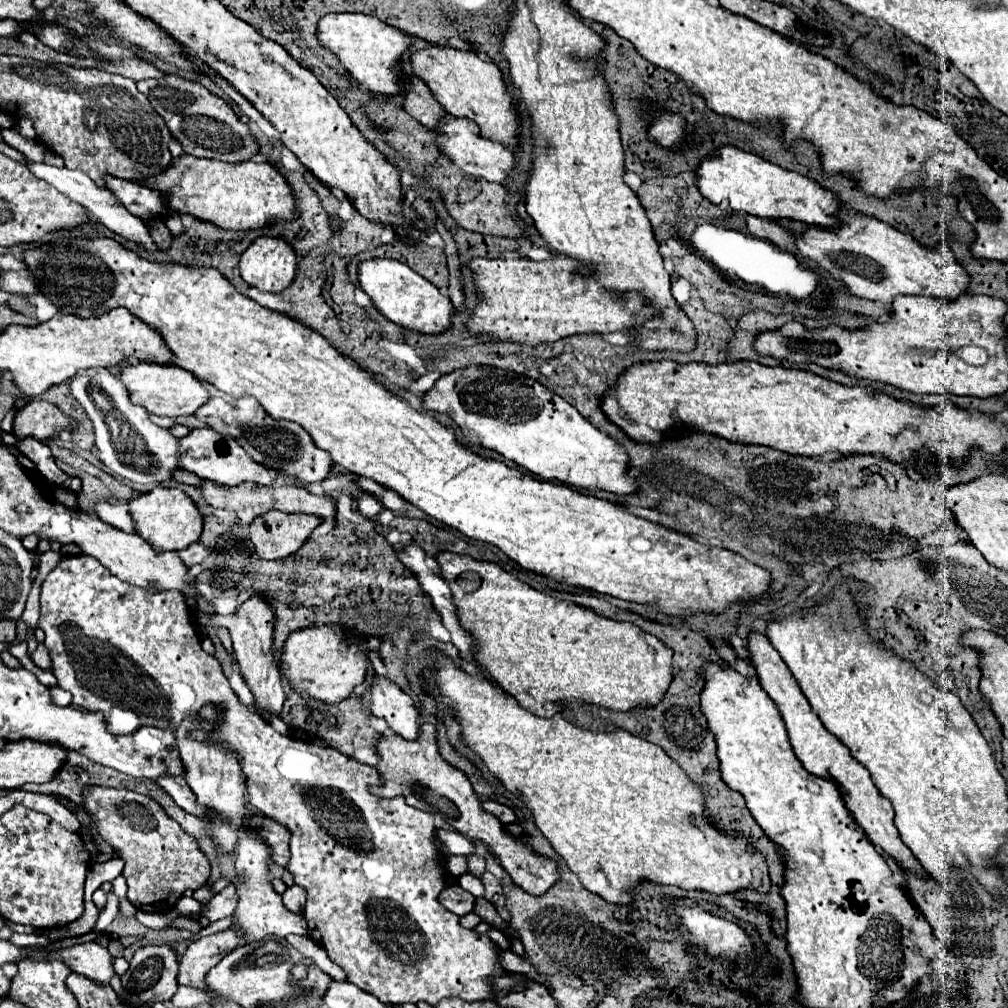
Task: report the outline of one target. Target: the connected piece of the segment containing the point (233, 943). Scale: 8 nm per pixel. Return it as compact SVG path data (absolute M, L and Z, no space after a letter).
M232 928L192 942L180 960L178 984L204 986L204 974L216 966L224 954L232 952L240 944L242 942L236 938L236 934L232 934Z

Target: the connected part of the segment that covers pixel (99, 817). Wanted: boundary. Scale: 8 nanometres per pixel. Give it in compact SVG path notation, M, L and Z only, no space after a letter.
M86 786L82 792L82 808L92 816L98 836L118 852L124 860L122 876L128 884L128 900L144 912L170 912L188 888L206 884L210 864L176 820L150 796L128 788Z

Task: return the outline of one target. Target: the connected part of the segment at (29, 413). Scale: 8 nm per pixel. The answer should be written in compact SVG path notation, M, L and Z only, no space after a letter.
M30 400L14 420L14 434L16 438L34 436L42 442L56 438L58 432L76 426L76 422L60 412L58 406L44 402L44 400Z

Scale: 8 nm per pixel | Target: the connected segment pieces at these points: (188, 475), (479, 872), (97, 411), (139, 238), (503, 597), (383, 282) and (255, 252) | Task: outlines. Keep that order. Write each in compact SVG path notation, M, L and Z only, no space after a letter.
M176 470L176 472L172 474L172 478L174 478L176 482L190 484L190 486L198 486L198 484L200 484L200 478L198 478L196 474L192 474L192 472L186 472L186 470Z
M468 855L468 871L476 877L481 877L485 872L486 861L479 855Z
M106 368L76 372L70 380L70 396L80 402L94 424L100 460L118 476L138 484L154 484L168 480L170 470L178 468L178 438L174 438L166 428L152 424L148 412L130 402L122 382Z
M30 162L28 168L30 168L30 172L32 172L34 176L46 180L50 186L54 186L56 190L60 190L64 196L68 196L68 198L72 198L74 202L82 204L92 216L96 216L98 220L102 220L102 224L104 224L106 228L110 228L112 232L116 232L116 234L120 234L120 236L124 236L124 238L128 238L128 240L132 240L132 242L142 244L148 252L154 252L154 250L156 250L156 244L154 244L154 240L150 238L150 234L148 234L144 222L142 222L138 216L130 214L110 190L96 186L84 172L80 172L80 170L68 170L68 168L54 168L54 166L48 166L48 164L34 164L34 162Z
M438 552L438 562L440 556L448 556L452 560L456 556L462 558L462 568L476 572L482 580L478 590L462 592L462 588L458 586L462 570L442 572L442 580L452 590L452 600L456 606L460 626L474 638L476 652L472 654L472 658L476 658L476 666L492 674L492 680L496 680L504 692L514 696L522 708L534 712L536 716L550 718L560 710L562 702L570 708L572 700L602 704L612 710L632 710L634 706L656 704L662 698L664 690L670 686L672 650L668 650L652 634L640 630L636 624L616 622L612 618L596 614L592 608L566 600L556 600L544 592L534 590L532 586L508 574L494 562L482 562L454 552Z
M390 258L362 260L358 264L358 282L360 288L370 296L374 308L384 318L388 318L398 326L424 334L438 334L446 330L450 324L450 314L452 314L450 298L442 290L438 290L432 282L424 280L420 274L416 274L398 260Z
M256 238L242 254L242 278L262 292L282 292L294 280L298 256L284 238Z

